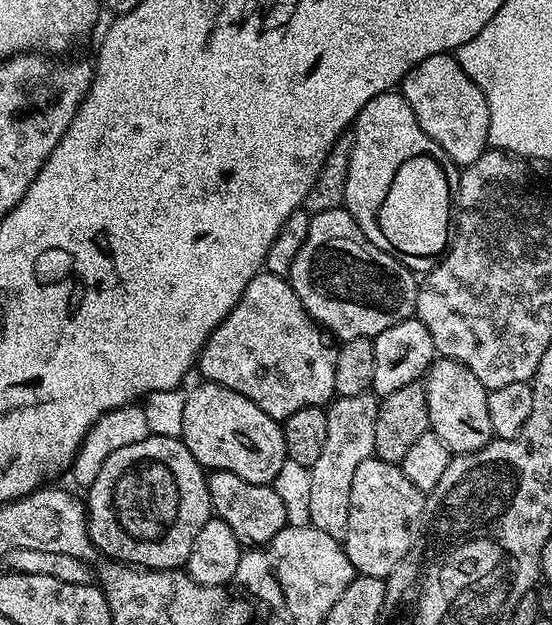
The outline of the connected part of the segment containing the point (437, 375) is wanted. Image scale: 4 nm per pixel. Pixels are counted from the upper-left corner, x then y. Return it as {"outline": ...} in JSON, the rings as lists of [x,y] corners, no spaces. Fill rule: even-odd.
{"outline":[[[437,358],[428,368],[423,380],[426,403],[430,413],[429,428],[442,441],[446,441],[453,455],[469,455],[492,442],[492,425],[490,423],[490,405],[487,387],[462,365],[453,359]]]}

